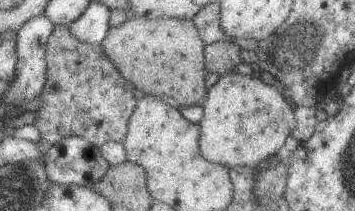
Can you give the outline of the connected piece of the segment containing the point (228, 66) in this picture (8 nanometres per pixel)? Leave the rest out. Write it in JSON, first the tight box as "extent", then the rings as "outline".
{"extent":[205,39,243,77],"outline":[[[222,39],[208,44],[205,53],[208,72],[216,73],[220,77],[234,72],[234,68],[243,63],[242,50],[236,41]]]}

